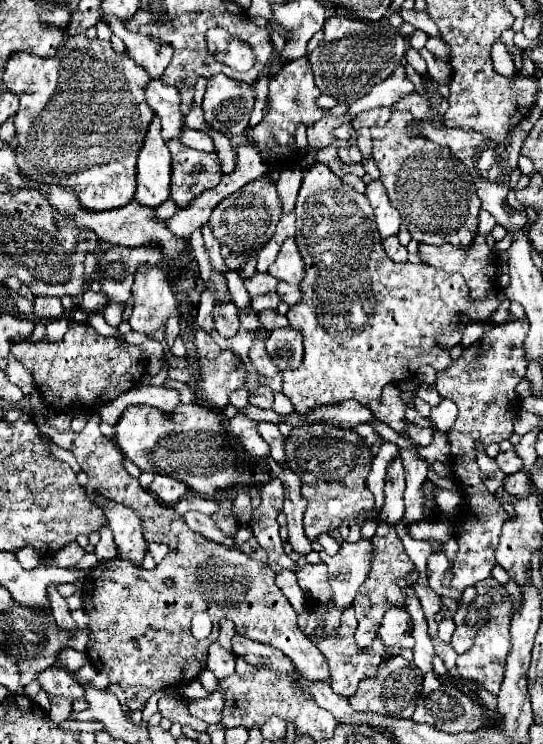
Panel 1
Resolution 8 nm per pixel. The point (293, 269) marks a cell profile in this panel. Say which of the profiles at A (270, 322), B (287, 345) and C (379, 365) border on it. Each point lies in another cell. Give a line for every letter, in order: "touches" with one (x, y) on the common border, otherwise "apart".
A: apart
B: apart
C: touches (302, 259)

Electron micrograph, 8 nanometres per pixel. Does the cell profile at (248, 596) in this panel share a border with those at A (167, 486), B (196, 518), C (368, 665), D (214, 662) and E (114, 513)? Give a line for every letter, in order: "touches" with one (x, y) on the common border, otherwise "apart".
A: touches (159, 500)
B: touches (203, 535)
C: touches (325, 661)
D: touches (207, 654)
E: touches (127, 507)

